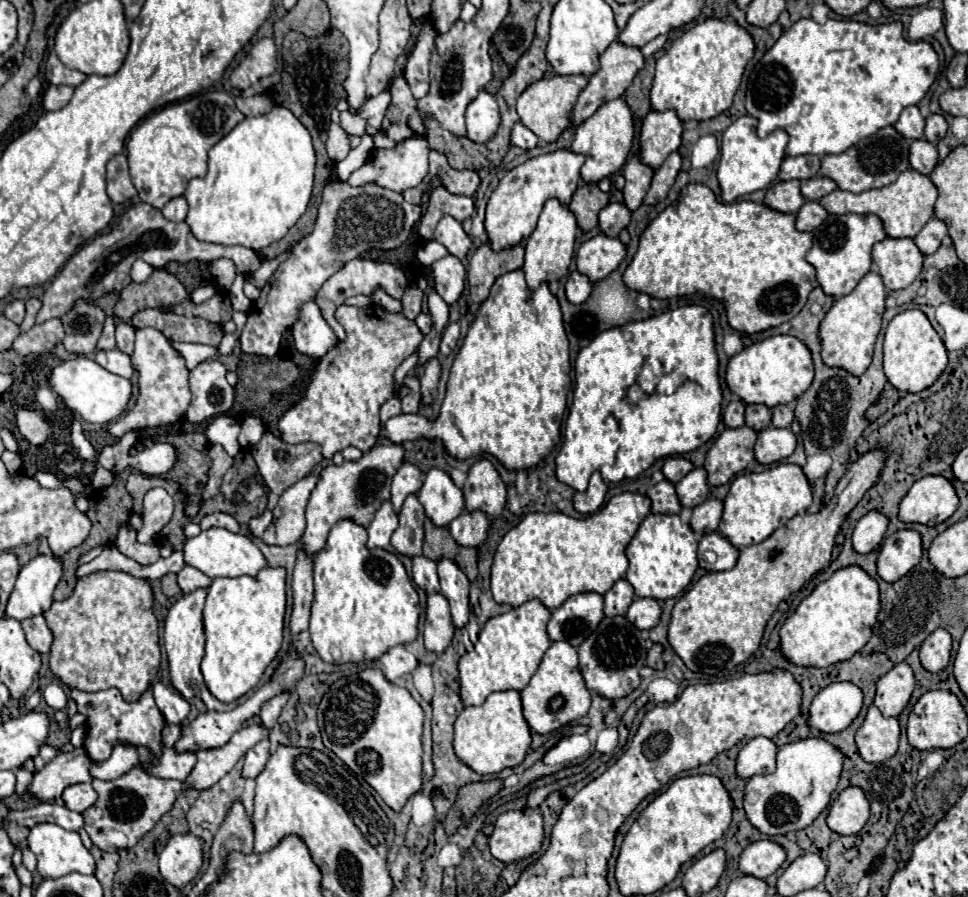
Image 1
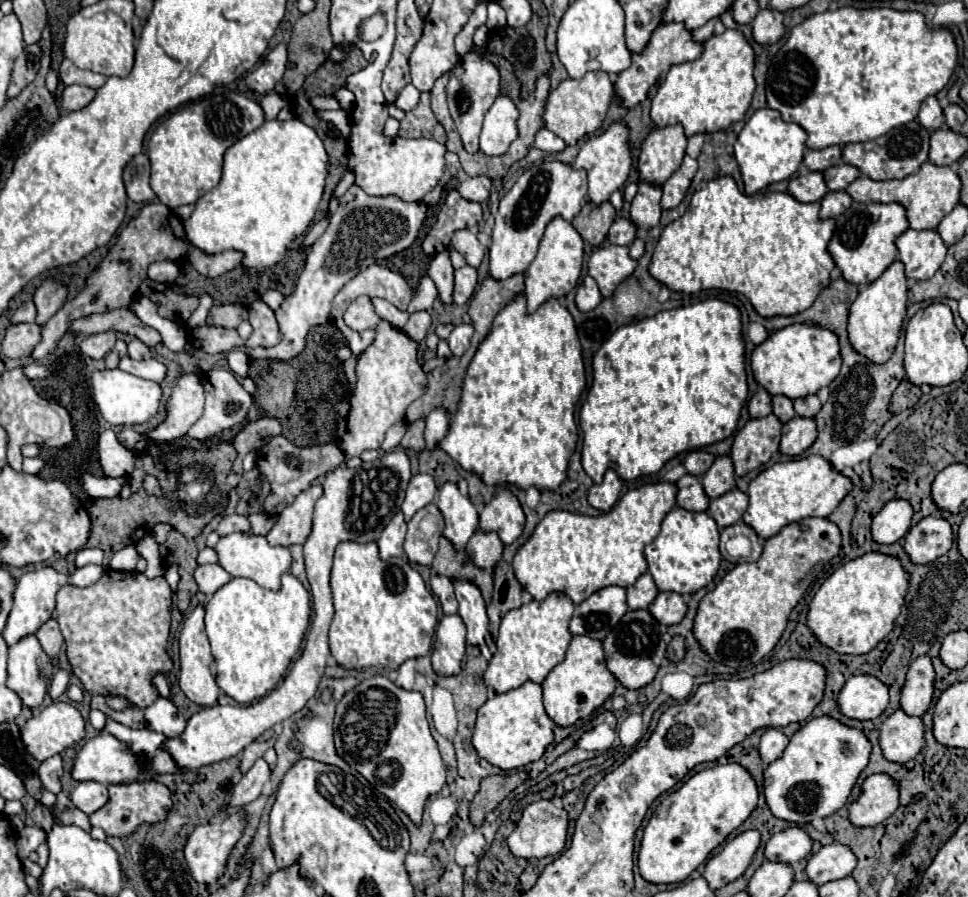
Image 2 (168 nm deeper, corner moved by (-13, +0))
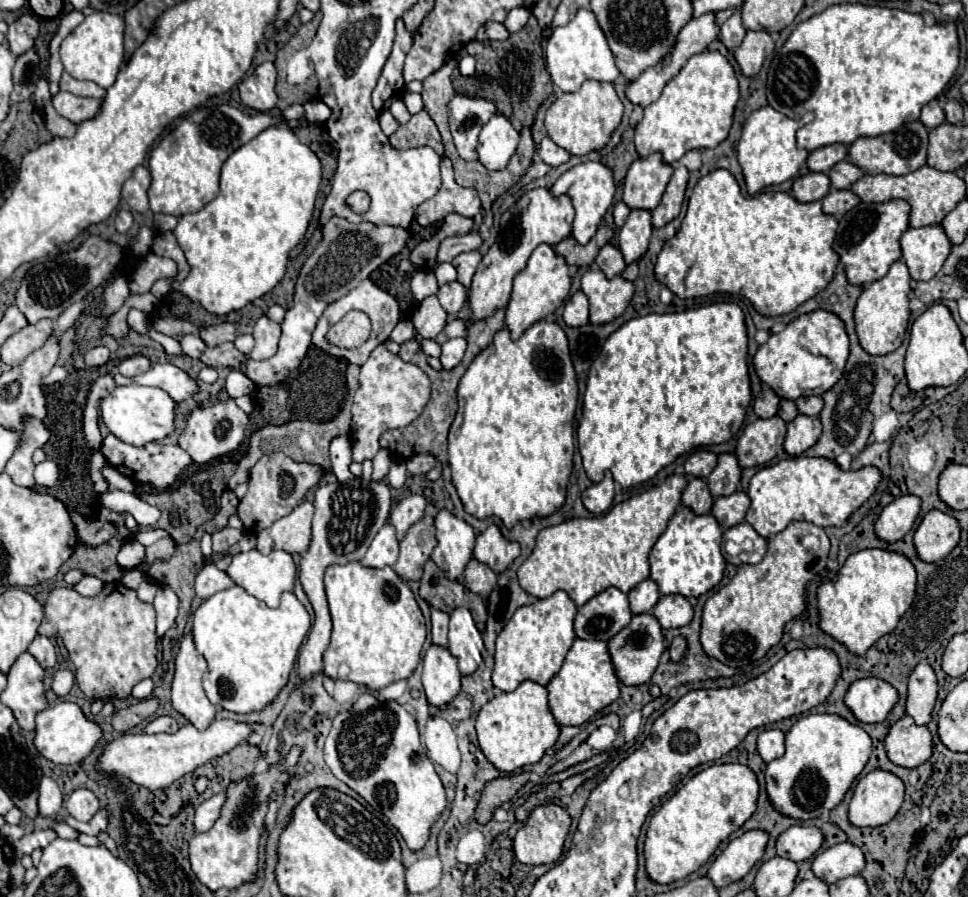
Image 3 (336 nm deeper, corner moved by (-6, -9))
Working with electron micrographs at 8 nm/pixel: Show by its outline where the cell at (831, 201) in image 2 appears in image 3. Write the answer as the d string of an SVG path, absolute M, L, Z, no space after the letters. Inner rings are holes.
M832 189L824 199L822 199L822 211L832 217L842 217L848 213L854 205L858 205L860 199L852 191L836 191Z

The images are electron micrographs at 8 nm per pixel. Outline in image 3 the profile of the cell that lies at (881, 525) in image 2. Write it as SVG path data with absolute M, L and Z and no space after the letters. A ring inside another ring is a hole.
M904 495L892 501L884 511L880 513L874 531L876 537L884 543L896 543L900 541L914 525L920 511L920 499L914 495Z

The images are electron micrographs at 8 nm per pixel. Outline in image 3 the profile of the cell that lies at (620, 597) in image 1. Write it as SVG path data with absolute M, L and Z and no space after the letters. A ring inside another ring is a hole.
M644 579L642 583L638 583L638 585L628 593L630 611L632 611L634 615L652 611L652 607L658 603L658 599L660 599L660 595L658 595L658 585L656 585L652 579Z

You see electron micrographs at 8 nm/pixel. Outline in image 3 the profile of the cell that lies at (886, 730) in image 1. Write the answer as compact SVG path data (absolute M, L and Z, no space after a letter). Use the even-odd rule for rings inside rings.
M904 715L890 727L884 749L894 765L918 767L932 755L932 737L926 725L918 727L912 717Z

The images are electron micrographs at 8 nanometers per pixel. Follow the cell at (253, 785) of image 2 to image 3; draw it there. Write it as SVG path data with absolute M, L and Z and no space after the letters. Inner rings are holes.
M218 793L218 795L210 797L208 801L204 801L196 809L196 817L194 817L196 831L208 831L216 823L216 819L220 817L224 803L226 803L226 793Z

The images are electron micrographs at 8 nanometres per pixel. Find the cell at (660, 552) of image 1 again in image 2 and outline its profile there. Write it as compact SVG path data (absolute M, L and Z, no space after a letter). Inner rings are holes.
M675 506L663 520L659 536L645 546L649 574L659 590L673 590L679 594L693 594L705 588L721 566L719 554L719 526L707 512L689 512Z

